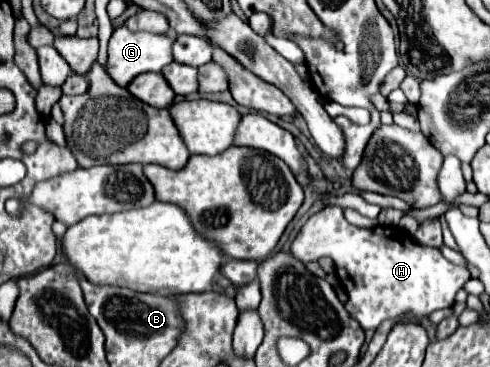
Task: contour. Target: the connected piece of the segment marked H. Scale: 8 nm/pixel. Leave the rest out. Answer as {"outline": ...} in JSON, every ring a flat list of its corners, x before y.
{"outline":[[328,206,313,214,293,240,291,252,305,264,319,260,319,256,329,256,335,262,337,276,349,294,345,308,363,330,375,330,383,320,399,318,401,314,409,314,411,322,419,322,421,316,449,308,455,302,457,290,471,278,465,268,445,260,439,248,413,242,411,234,403,228,359,228,349,224,337,206]]}

